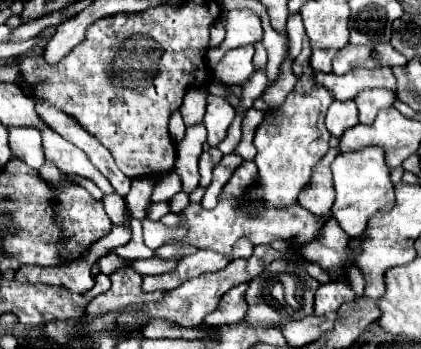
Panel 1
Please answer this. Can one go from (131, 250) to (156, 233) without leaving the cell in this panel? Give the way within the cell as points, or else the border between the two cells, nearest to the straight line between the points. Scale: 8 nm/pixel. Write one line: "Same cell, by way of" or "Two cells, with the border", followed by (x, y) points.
Two cells, with the border (142, 221), (144, 244), (146, 244), (148, 248), (156, 251)

